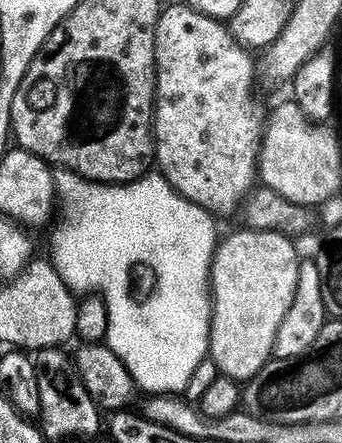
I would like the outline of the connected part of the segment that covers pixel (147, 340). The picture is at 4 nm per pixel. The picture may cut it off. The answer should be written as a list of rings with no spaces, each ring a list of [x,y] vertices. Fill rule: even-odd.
[[[63,169],[55,172],[56,194],[62,204],[62,211],[68,214],[68,220],[56,231],[52,239],[52,255],[50,262],[56,267],[69,289],[75,293],[102,293],[103,300],[108,305],[110,346],[116,356],[126,365],[126,369],[132,375],[137,388],[146,389],[148,395],[175,395],[188,391],[190,381],[194,373],[204,366],[210,355],[210,340],[212,337],[212,301],[210,298],[210,280],[212,277],[212,260],[216,257],[218,238],[216,239],[216,223],[207,211],[203,211],[198,205],[194,205],[189,199],[184,199],[173,189],[168,180],[159,173],[149,173],[143,179],[137,179],[135,183],[123,185],[101,185],[90,183],[73,171]]]

